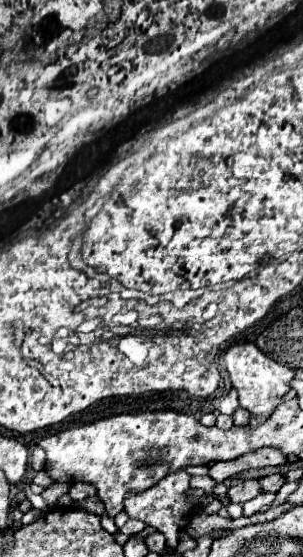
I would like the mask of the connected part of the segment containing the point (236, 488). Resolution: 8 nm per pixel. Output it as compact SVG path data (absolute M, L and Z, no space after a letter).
M250 479L250 481L238 481L236 485L232 485L232 487L228 489L226 501L222 501L222 505L230 505L230 503L244 505L246 501L254 499L256 495L260 495L260 485L258 485L258 479Z

